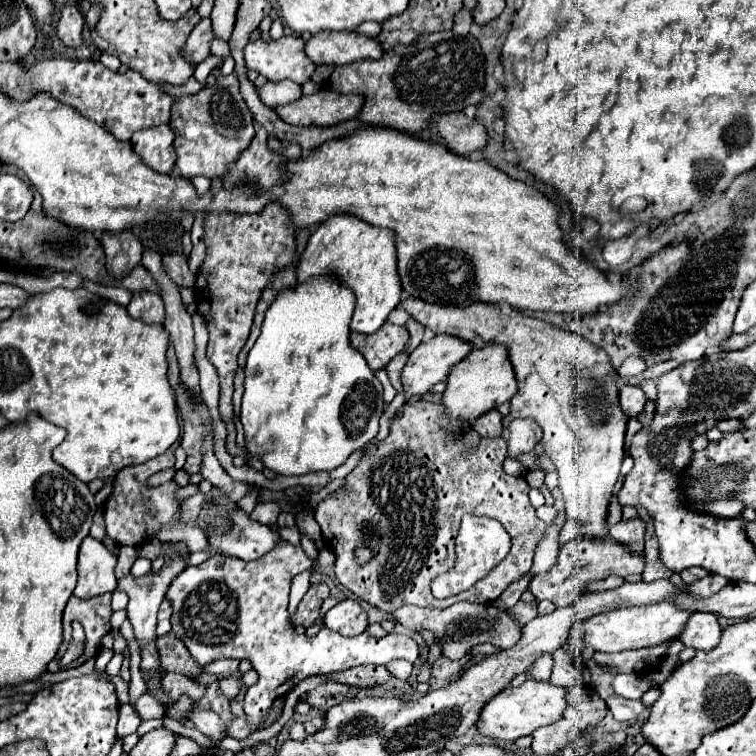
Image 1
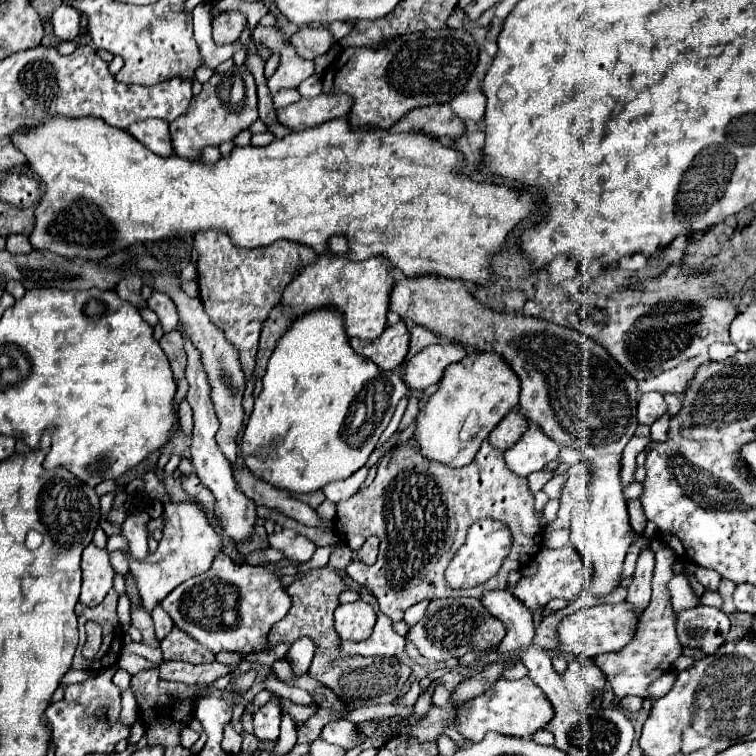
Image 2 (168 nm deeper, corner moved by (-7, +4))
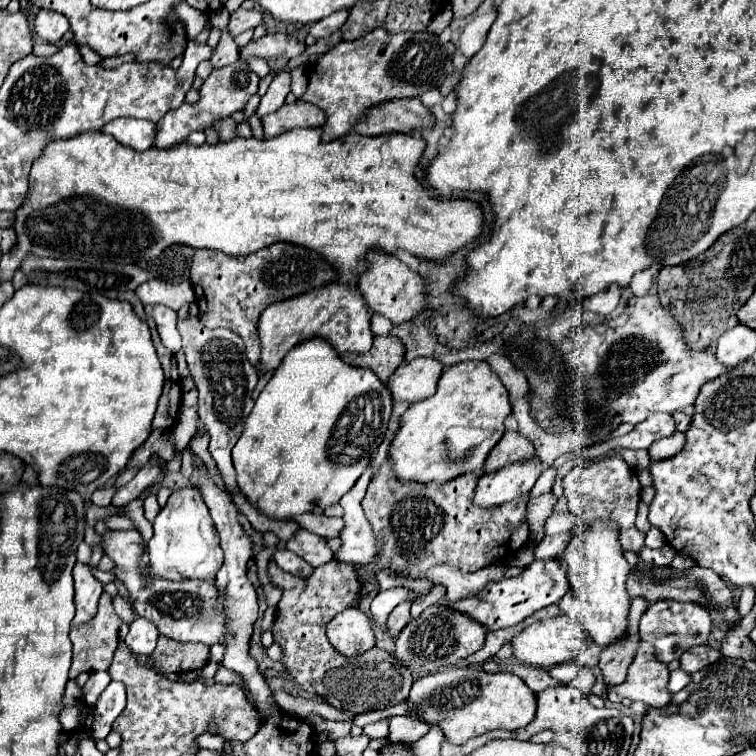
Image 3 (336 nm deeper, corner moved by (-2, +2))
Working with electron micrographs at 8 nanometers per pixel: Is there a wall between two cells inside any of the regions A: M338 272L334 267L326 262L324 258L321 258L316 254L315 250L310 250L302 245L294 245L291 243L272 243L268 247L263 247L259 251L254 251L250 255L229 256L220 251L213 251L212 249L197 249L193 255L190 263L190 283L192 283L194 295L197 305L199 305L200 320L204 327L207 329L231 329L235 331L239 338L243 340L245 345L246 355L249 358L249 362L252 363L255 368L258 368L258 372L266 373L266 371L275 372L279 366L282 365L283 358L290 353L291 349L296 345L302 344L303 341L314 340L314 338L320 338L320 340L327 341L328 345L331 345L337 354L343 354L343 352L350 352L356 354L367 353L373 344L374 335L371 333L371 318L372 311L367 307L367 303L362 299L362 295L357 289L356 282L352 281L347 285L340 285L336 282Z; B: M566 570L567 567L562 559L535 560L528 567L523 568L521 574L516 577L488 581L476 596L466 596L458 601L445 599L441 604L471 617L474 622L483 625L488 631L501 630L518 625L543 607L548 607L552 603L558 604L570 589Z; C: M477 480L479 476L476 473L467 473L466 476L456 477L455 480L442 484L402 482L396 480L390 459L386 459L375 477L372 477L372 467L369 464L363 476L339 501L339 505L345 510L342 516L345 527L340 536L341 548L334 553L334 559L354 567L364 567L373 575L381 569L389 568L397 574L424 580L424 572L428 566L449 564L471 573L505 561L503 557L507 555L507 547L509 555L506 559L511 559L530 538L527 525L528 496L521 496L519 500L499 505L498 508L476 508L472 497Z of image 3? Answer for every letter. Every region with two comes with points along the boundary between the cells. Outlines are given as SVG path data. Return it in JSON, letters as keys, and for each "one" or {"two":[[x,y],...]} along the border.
{"A":{"two":[[335,282],[273,302],[258,317],[258,368]]},"B":"one","C":{"two":[[372,477],[361,500],[361,506],[374,532],[379,552],[370,563],[363,566]]}}

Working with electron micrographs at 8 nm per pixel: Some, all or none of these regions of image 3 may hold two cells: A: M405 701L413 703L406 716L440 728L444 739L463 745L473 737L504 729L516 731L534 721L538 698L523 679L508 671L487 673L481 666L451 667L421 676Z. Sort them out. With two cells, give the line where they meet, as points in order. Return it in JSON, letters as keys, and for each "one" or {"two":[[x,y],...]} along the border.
{"A":"one"}

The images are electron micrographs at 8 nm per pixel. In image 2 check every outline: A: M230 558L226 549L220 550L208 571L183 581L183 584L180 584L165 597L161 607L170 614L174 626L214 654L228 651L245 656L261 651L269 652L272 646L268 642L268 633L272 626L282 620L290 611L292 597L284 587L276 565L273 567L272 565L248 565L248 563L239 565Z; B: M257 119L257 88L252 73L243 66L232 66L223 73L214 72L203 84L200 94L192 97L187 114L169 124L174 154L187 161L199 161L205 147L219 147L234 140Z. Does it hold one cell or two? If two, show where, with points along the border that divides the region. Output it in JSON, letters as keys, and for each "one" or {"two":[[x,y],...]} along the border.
{"A":"one","B":"one"}

